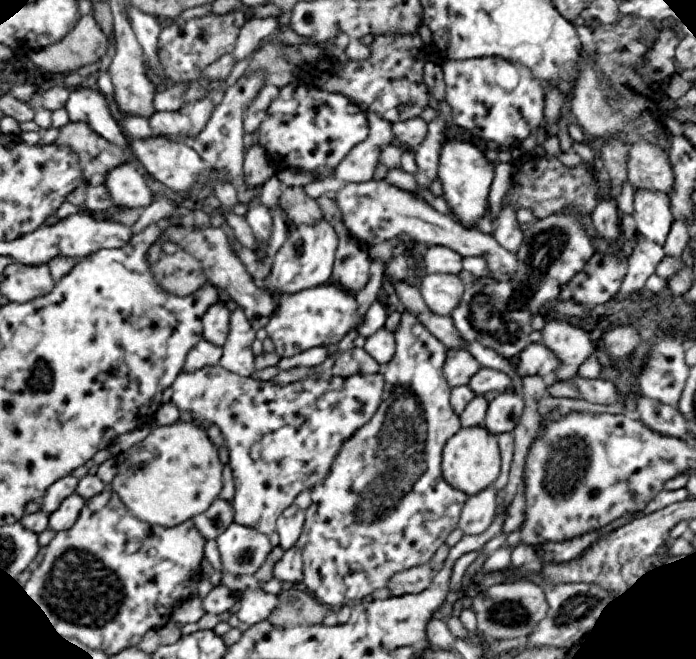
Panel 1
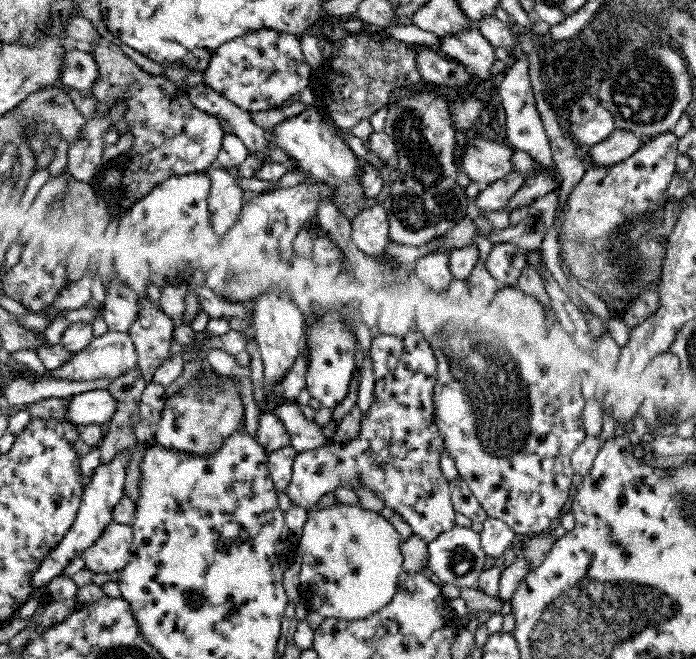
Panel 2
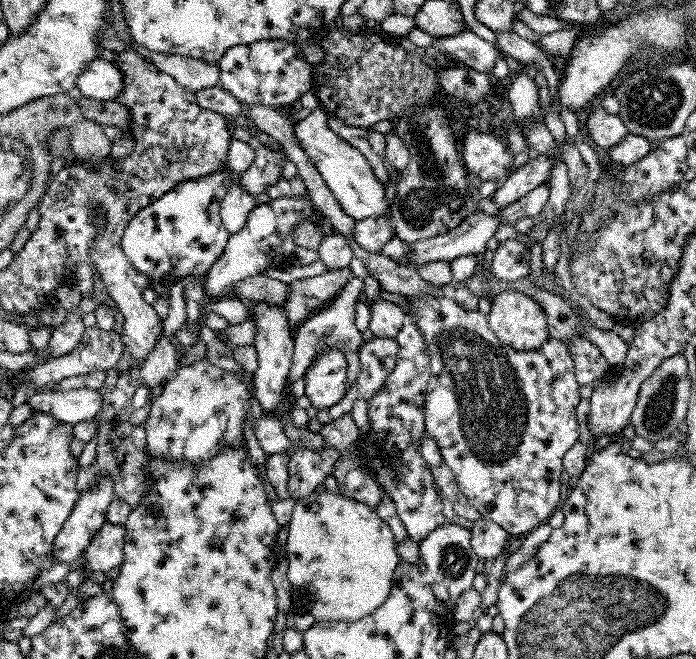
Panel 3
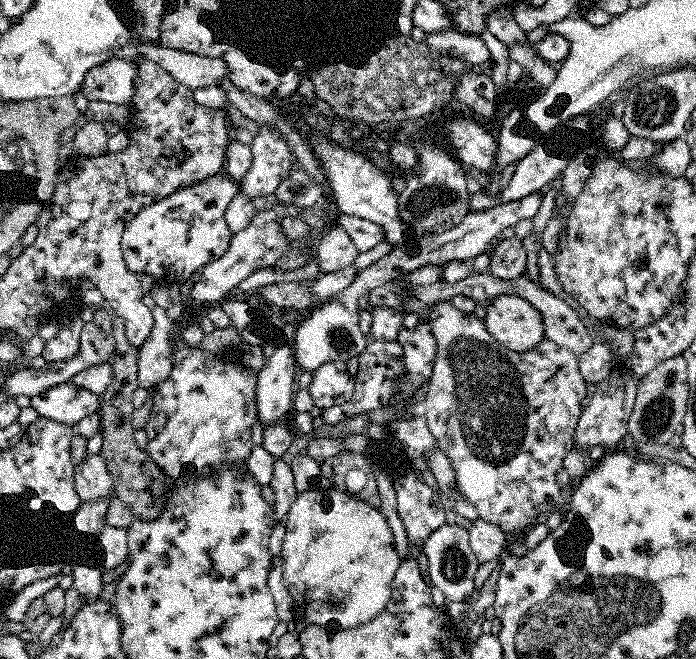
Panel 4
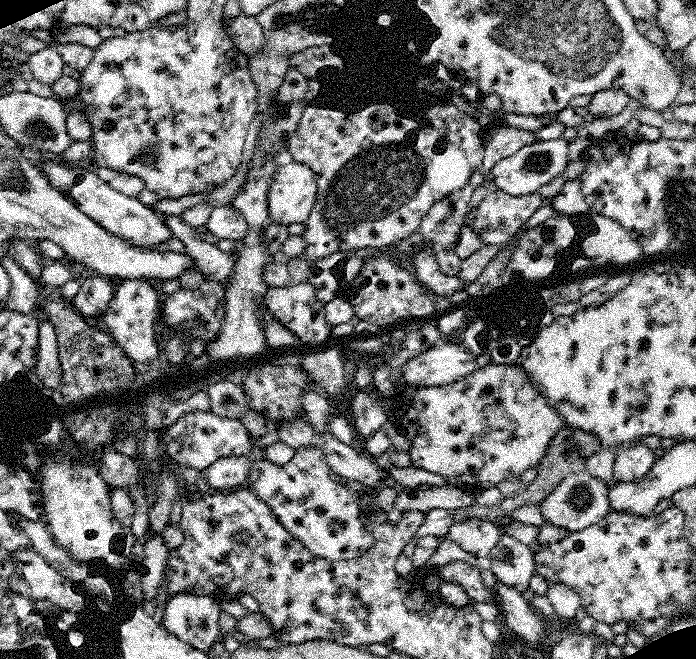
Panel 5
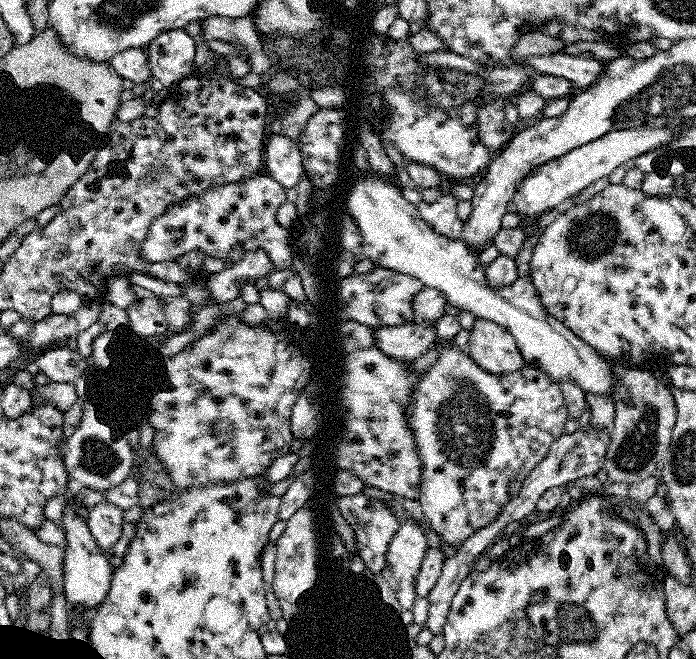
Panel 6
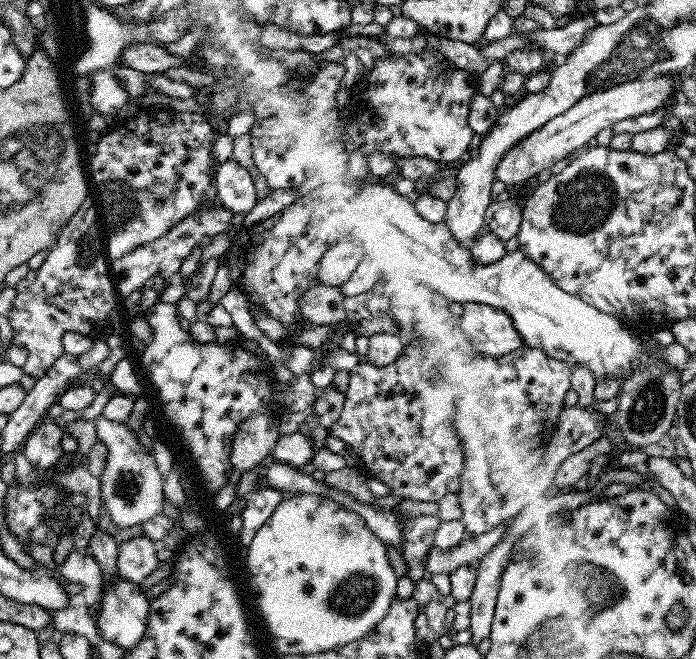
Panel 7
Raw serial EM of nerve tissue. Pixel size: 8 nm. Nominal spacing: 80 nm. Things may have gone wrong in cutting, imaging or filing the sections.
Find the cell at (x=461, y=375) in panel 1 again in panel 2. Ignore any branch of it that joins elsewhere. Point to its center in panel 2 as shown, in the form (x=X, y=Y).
(x=434, y=268)

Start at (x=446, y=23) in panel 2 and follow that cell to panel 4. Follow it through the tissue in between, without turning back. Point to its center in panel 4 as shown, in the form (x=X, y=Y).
(x=428, y=14)

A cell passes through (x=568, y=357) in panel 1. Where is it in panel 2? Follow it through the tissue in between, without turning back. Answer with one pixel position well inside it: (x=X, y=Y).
(x=485, y=162)

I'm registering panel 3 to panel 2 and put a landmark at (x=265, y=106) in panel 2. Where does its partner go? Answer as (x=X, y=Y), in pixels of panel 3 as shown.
(x=273, y=108)

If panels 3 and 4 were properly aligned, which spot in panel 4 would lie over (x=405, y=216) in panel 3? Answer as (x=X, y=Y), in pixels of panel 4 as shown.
(x=405, y=216)

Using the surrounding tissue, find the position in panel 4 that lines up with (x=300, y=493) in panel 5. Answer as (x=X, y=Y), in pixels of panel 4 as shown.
(x=197, y=225)

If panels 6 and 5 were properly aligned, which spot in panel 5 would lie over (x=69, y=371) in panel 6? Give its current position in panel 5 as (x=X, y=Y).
(x=514, y=557)

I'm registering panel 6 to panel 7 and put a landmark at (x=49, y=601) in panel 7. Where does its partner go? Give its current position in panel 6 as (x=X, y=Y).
(x=22, y=560)

